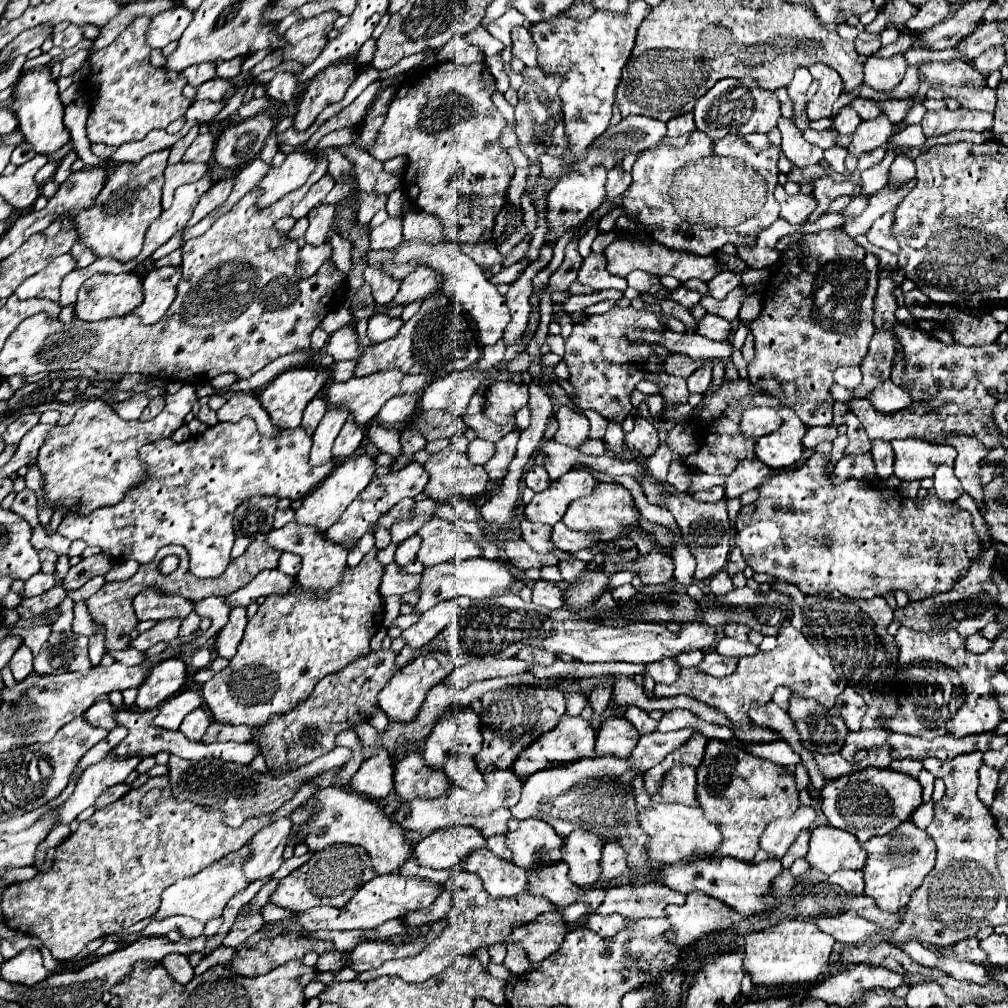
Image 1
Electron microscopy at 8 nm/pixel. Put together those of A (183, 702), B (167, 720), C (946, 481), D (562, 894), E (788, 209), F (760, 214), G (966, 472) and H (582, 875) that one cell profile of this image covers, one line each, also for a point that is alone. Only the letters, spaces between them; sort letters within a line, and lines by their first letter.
A B
C
D
E
F
G
H

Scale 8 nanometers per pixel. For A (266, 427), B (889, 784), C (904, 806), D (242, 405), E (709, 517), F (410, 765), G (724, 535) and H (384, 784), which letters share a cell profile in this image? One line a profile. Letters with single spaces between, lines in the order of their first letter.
A D
B C
E G
F
H

